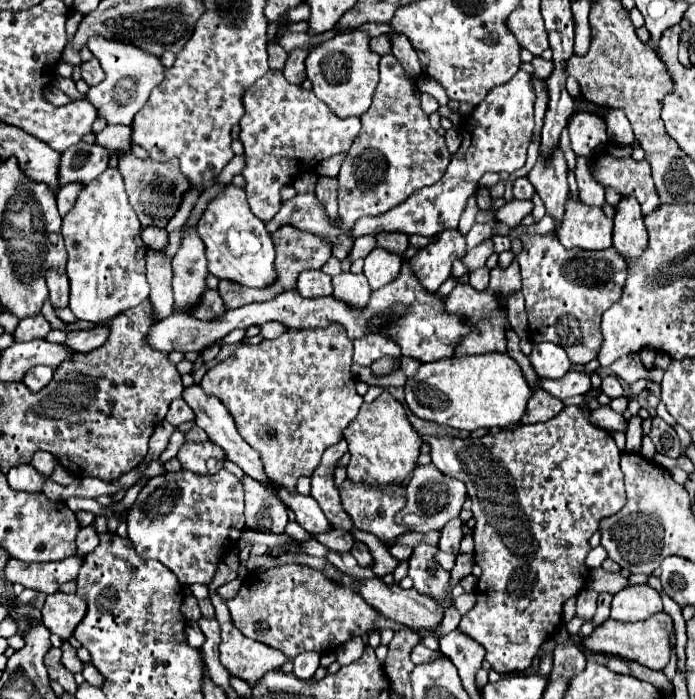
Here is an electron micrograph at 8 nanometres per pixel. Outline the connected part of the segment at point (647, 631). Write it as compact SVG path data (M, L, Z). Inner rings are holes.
M664 611L638 621L638 623L622 623L614 619L606 619L602 625L594 627L588 637L582 637L582 649L590 653L610 653L618 655L628 661L636 661L648 669L664 669L670 659L670 645L668 645L668 631L672 631L672 617Z

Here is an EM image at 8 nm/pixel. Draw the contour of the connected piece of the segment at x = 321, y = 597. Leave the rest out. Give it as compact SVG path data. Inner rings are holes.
M278 565L268 571L248 573L238 595L228 599L226 605L232 623L242 635L274 647L290 659L304 651L334 651L348 639L366 635L368 631L384 631L386 627L394 631L404 629L392 623L392 619L384 619L380 611L370 607L350 587L332 583L320 571L304 565Z

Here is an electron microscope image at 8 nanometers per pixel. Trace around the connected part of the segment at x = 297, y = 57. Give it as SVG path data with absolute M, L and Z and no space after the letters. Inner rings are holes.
M294 49L288 53L286 65L282 69L284 77L288 79L288 83L294 85L302 85L302 81L306 79L306 69L304 69L304 59L308 57L310 49Z

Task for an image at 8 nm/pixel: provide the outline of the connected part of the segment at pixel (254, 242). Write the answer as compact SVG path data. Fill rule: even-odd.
M226 185L206 207L198 225L198 237L206 247L208 273L218 279L228 279L244 287L262 289L276 281L274 269L274 243L268 235L264 223L256 219L248 207L244 189L236 185Z

